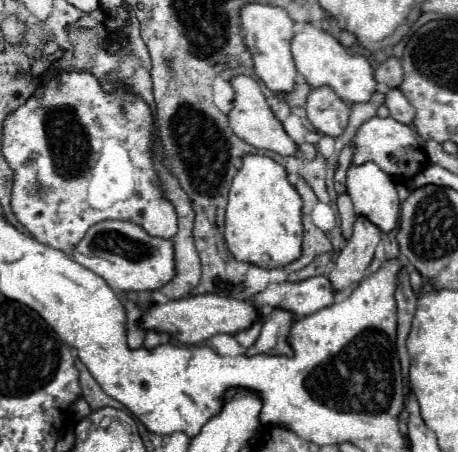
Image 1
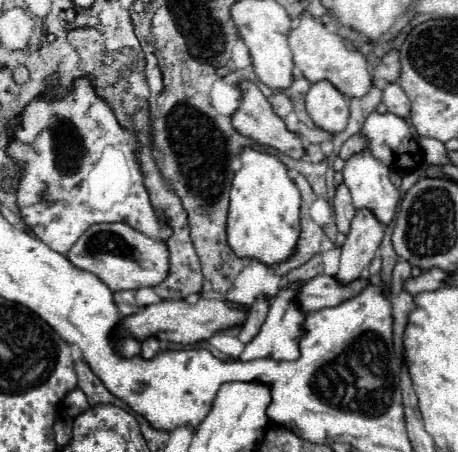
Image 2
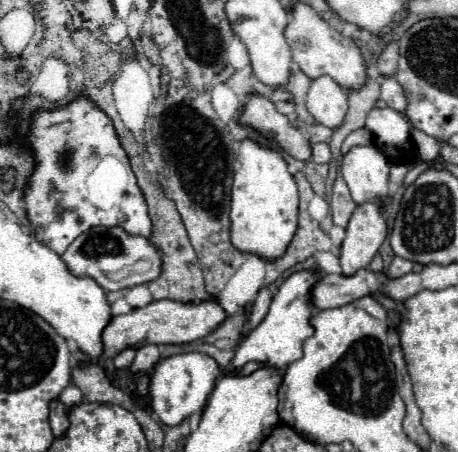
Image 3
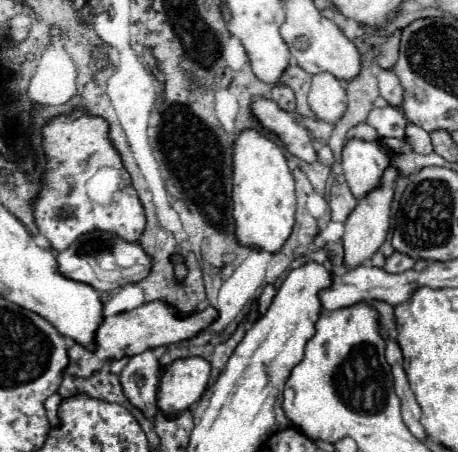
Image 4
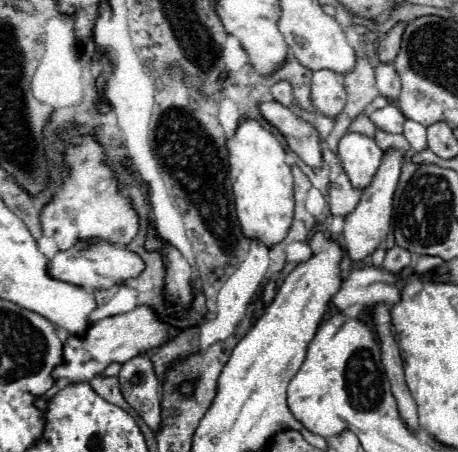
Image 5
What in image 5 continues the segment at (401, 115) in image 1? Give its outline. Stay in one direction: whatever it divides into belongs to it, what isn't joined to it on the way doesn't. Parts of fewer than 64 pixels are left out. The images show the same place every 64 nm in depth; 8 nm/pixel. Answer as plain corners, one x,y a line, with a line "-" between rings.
378,64
376,66
376,86
382,96
388,100
398,100
400,96
400,78
392,64

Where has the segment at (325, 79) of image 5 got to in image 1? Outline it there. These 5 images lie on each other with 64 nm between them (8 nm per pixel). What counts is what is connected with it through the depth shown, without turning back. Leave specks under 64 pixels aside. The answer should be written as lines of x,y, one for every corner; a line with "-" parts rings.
322,86
308,94
306,114
320,134
338,138
348,124
350,104
340,100
328,86

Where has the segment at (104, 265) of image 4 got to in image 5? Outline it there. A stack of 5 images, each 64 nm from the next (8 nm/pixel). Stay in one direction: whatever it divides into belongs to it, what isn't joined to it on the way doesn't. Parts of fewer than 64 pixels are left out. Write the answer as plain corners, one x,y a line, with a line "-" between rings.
80,240
70,250
58,252
50,260
48,268
50,268
50,276
58,280
64,280
76,286
86,286
92,290
106,290
122,284
128,278
140,276
140,272
144,272
144,262
136,252
128,250
126,246
112,244
108,240

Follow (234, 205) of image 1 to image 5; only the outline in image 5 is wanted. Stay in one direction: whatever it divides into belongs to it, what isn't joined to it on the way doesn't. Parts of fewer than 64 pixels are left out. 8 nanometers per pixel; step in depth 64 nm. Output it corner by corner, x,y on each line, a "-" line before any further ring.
256,120
242,122
226,146
236,216
244,236
260,240
266,246
280,244
288,234
294,216
294,182
290,166
286,164
284,148
276,136
264,130

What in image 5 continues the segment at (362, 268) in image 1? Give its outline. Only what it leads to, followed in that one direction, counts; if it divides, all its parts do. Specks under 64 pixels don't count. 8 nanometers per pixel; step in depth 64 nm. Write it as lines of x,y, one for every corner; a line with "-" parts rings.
398,150
384,152
378,174
374,176
372,184
362,192
362,198
360,198
356,210
346,216
346,226
344,226
342,236
344,236
344,248
352,262
362,262
364,258
368,258
380,246
380,242
386,238
386,234
390,230
392,198
394,198
394,190
398,184
400,168
402,168
402,154

